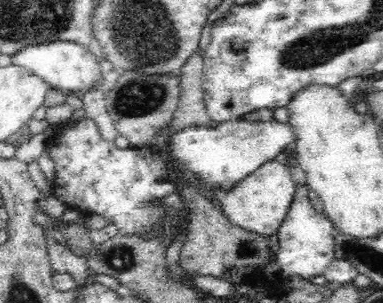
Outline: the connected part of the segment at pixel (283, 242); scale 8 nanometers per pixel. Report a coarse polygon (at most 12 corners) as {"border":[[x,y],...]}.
{"border":[[299,186],[279,226],[279,274],[307,280],[337,260],[337,230]]}

